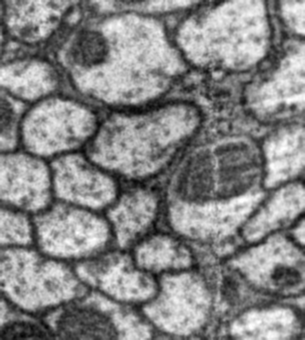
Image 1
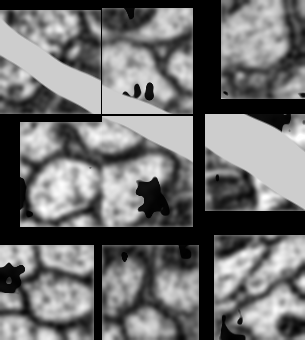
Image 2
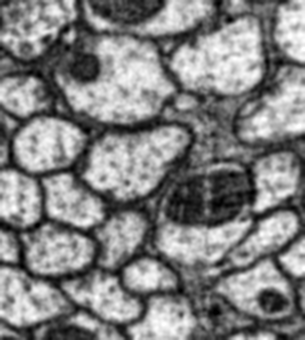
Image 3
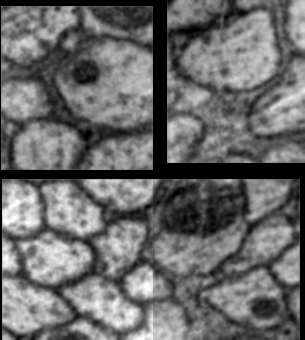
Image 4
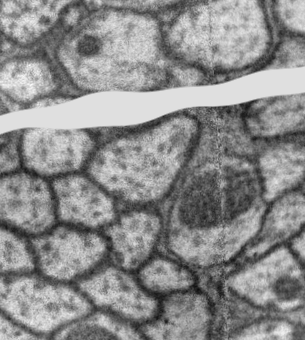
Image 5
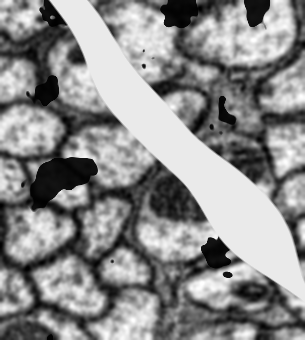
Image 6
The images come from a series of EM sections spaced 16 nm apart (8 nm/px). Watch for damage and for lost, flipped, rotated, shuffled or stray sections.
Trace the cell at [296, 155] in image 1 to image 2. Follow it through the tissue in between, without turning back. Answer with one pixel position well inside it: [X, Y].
[302, 139]

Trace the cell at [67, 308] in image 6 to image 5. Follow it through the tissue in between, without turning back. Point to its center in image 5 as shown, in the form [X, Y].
[110, 289]

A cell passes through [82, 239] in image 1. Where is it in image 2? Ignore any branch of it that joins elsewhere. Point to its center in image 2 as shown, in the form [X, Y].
[56, 298]

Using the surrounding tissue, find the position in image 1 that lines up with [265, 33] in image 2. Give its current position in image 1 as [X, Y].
[245, 33]

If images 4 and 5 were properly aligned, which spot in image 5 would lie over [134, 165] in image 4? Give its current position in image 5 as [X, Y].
[145, 161]

